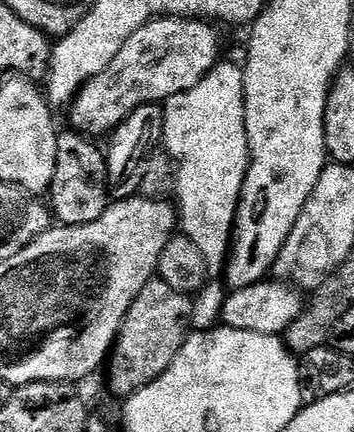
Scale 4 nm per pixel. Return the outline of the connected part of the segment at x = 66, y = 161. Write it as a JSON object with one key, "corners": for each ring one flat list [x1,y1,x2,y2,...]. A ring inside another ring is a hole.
{"corners":[[77,132,59,133,56,144,56,172,52,176,52,184,48,191,48,205,53,217,64,226,83,226,92,224,92,220,100,220,104,212,110,207,110,181,108,180,108,168,106,167,106,155,103,147,98,147,97,141,83,136]]}

